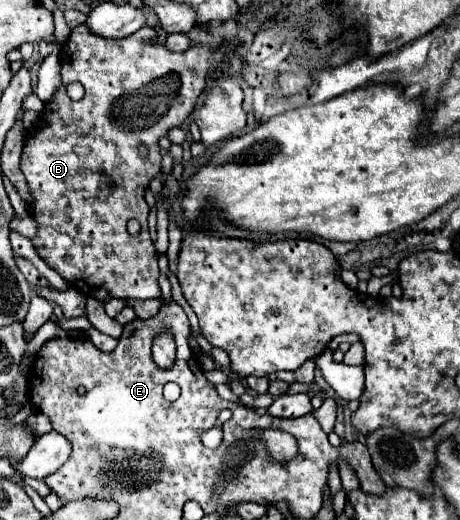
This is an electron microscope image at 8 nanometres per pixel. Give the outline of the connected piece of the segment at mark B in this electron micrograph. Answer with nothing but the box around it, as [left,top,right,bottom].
[20,25,224,301]

